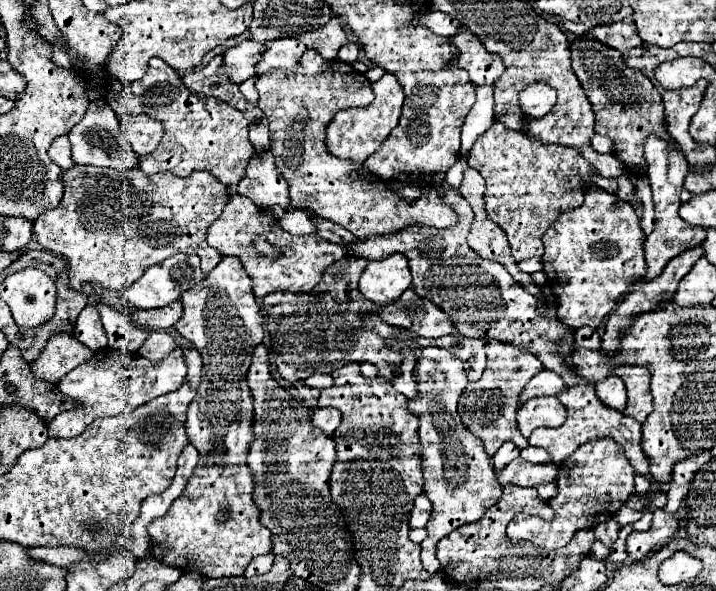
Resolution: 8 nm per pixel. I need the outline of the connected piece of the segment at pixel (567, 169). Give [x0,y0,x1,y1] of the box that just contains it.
[467,121,597,263]

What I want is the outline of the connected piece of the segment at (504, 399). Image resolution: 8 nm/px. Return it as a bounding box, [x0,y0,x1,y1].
[459,341,543,457]

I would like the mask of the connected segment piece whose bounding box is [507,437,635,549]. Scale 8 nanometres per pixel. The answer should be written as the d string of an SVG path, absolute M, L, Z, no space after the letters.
M609 437L593 439L583 443L575 453L571 453L561 465L557 475L557 495L549 499L549 505L555 509L557 519L545 521L539 516L519 513L507 525L509 539L525 539L545 549L559 549L565 547L575 531L579 529L593 529L597 523L611 519L619 507L635 493L633 485L635 469L623 455L623 447Z

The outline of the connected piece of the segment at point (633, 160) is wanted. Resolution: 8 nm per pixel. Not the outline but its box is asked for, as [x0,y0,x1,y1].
[571,37,665,171]

